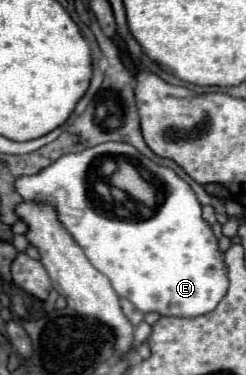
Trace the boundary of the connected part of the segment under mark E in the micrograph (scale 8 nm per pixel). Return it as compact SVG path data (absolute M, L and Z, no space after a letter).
M96 145L80 153L62 155L40 173L20 177L16 189L24 201L52 205L64 229L84 249L90 263L110 279L118 297L132 301L142 313L200 317L214 311L228 291L228 271L224 267L224 253L218 249L210 223L202 217L202 205L192 187L174 169L156 165L130 149L126 155L140 161L146 171L166 185L164 199L152 211L132 211L130 217L100 213L88 201L86 175L92 161L102 157L102 151L104 145Z

